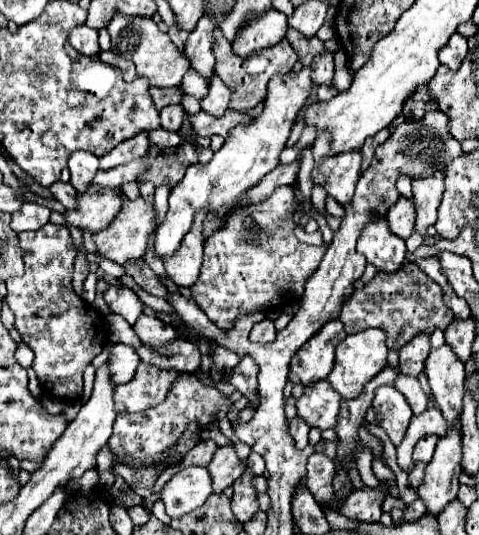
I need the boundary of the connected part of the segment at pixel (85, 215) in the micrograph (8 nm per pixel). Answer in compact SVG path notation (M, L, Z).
M88 190L84 194L76 194L78 208L66 210L64 218L66 224L72 224L80 230L90 230L92 234L104 230L118 214L118 206L122 206L120 190L104 190L94 192Z

